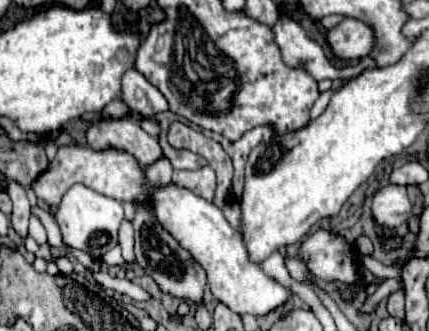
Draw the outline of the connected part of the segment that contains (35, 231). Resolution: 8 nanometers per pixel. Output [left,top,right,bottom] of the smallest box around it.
[28,214,47,245]

